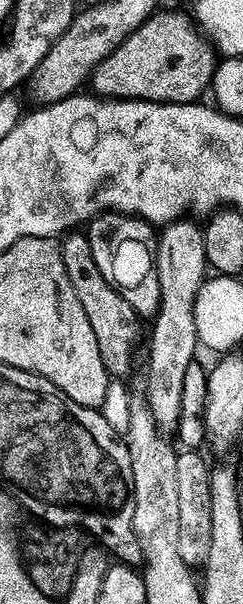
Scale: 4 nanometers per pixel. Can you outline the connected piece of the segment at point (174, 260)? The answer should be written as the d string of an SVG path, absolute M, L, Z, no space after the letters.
M182 218L166 225L160 231L157 243L160 306L153 320L155 324L151 332L151 344L149 346L149 394L147 393L147 401L156 425L167 434L169 431L172 433L178 429L185 372L187 372L189 364L196 359L196 350L199 350L194 306L199 288L206 279L209 270L204 231L199 224L197 226L191 221L192 219Z

